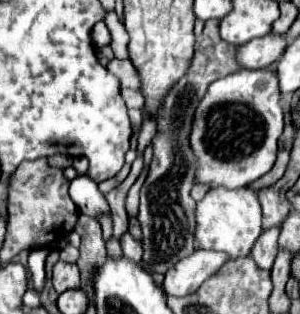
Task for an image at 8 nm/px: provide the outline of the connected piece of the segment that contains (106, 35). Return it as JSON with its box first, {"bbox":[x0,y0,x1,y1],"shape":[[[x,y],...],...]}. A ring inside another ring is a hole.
{"bbox":[92,23,112,47],"shape":[[[96,23],[94,29],[92,29],[92,43],[94,47],[106,47],[112,43],[112,37],[110,37],[110,31],[106,27],[106,23]]]}

